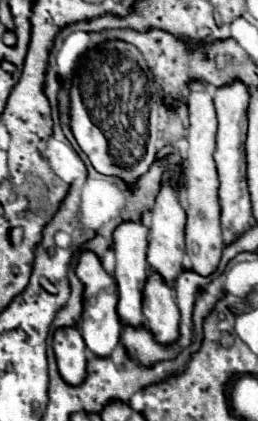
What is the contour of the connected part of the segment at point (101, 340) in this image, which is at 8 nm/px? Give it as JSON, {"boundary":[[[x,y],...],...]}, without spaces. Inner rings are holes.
{"boundary":[[[82,252],[78,266],[76,266],[76,274],[86,286],[86,290],[84,290],[86,300],[84,300],[84,312],[82,312],[82,322],[80,322],[80,334],[86,342],[86,348],[94,356],[108,358],[112,354],[112,350],[118,346],[120,332],[122,332],[122,324],[116,314],[116,304],[118,304],[116,280],[106,274],[106,270],[102,268],[102,262],[92,252]]]}

